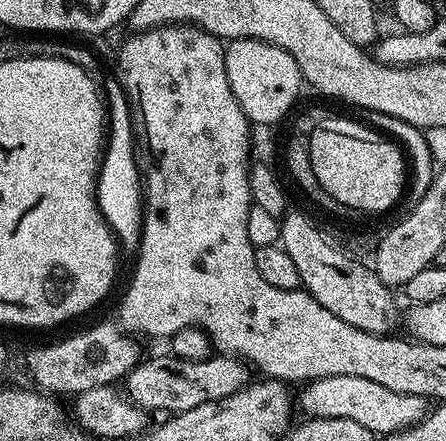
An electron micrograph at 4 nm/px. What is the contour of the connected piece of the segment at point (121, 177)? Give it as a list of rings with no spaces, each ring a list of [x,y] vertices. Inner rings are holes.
[[[110,79],[106,89],[104,85],[104,97],[108,102],[108,144],[100,162],[98,206],[119,246],[123,250],[134,251],[142,239],[144,185],[140,180],[140,161],[136,156],[136,133],[132,128],[132,110],[126,99],[126,92],[122,90],[122,85],[117,79]]]

